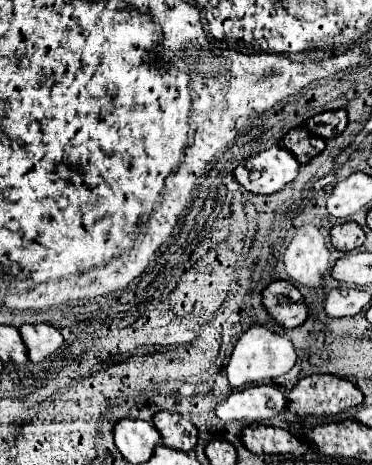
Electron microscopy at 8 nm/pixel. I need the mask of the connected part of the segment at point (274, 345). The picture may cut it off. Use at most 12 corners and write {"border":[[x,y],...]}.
{"border":[[250,327],[226,367],[234,389],[270,383],[296,363],[292,343]]}

